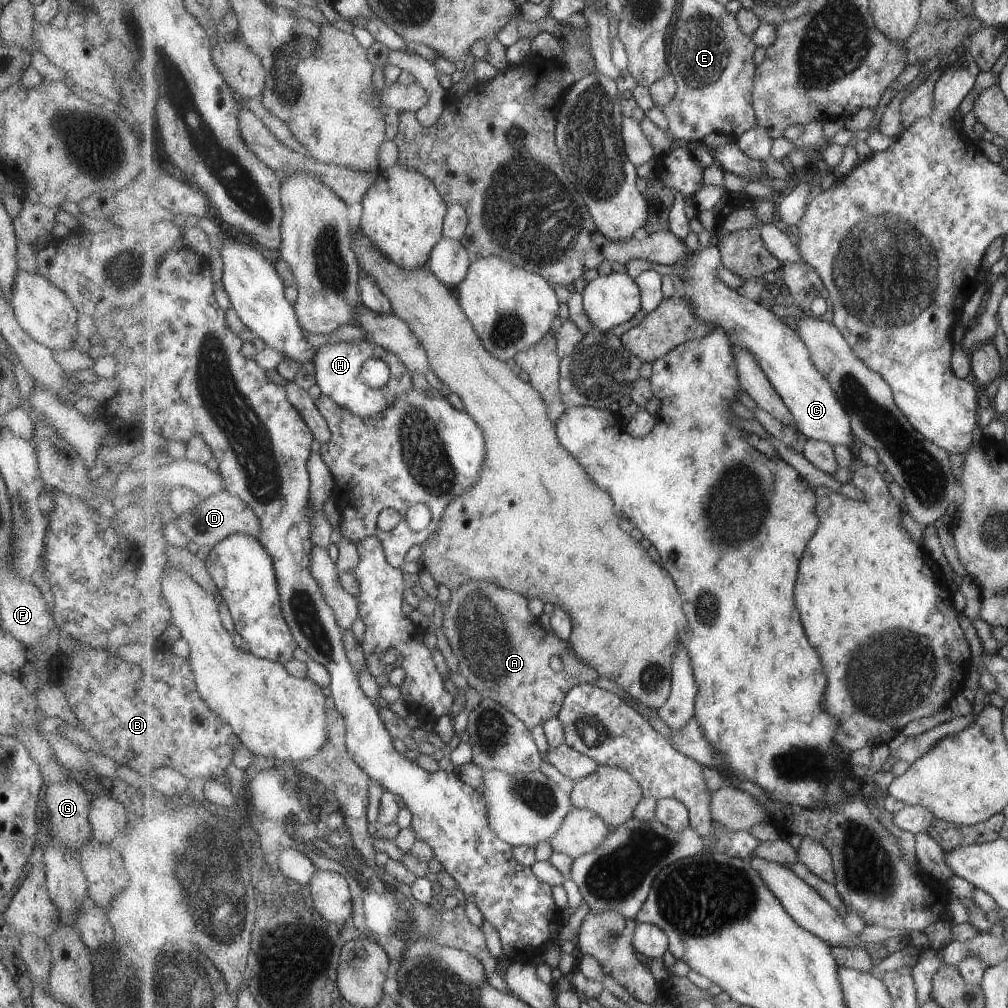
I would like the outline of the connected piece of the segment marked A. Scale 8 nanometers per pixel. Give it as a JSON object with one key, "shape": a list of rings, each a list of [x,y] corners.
{"shape":[[[470,580],[451,592],[441,629],[459,660],[460,674],[469,686],[481,694],[482,699],[496,700],[512,710],[531,730],[558,716],[567,693],[576,684],[598,679],[600,675],[593,666],[585,666],[583,663],[587,662],[583,662],[575,652],[574,656],[569,652],[569,642],[561,640],[555,632],[545,632],[539,617],[531,612],[530,599],[489,580]]]}

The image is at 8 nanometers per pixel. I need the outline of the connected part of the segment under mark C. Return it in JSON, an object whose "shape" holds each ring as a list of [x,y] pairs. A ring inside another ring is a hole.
{"shape":[[[720,239],[708,248],[698,248],[686,259],[688,269],[685,274],[678,276],[682,278],[683,297],[692,302],[700,319],[709,326],[723,327],[731,342],[754,354],[775,390],[793,413],[796,427],[805,438],[825,441],[834,447],[845,445],[856,449],[858,442],[854,438],[850,412],[835,392],[828,376],[816,367],[807,343],[783,322],[783,318],[780,320],[781,315],[774,314],[772,308],[762,308],[758,300],[748,300],[741,296],[738,289],[729,288],[717,278],[717,270],[723,266],[719,242]]]}

